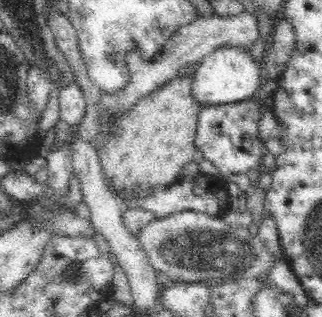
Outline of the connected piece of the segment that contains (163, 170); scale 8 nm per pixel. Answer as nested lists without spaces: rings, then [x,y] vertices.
[[[190,73],[184,76],[175,76],[173,79],[170,79],[167,81],[167,83],[164,83],[163,85],[160,85],[157,87],[157,89],[154,89],[151,91],[151,93],[148,93],[147,95],[144,95],[141,97],[140,100],[137,100],[121,117],[120,125],[118,126],[118,129],[113,131],[111,135],[107,136],[107,141],[101,149],[99,149],[98,156],[99,161],[102,165],[103,173],[106,177],[106,180],[109,180],[109,186],[111,188],[115,188],[115,190],[127,190],[127,194],[129,194],[129,197],[125,200],[131,200],[134,197],[132,197],[132,193],[134,192],[133,187],[139,187],[142,185],[145,186],[169,186],[173,184],[175,181],[179,180],[182,177],[182,171],[183,167],[187,165],[188,163],[191,163],[193,161],[193,155],[195,155],[195,151],[198,149],[195,145],[195,135],[198,129],[198,115],[199,112],[202,110],[202,105],[199,104],[199,101],[195,100],[195,96],[193,96],[193,90],[191,90],[192,85],[192,76]]]

